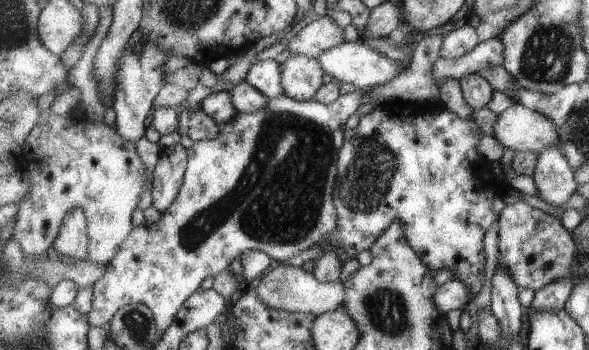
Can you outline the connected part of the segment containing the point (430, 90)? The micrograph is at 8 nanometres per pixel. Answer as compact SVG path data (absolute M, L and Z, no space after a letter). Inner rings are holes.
M423 35L422 39L415 44L413 56L409 66L401 72L397 78L389 81L389 84L376 85L370 87L369 92L363 96L363 104L371 103L374 107L393 102L395 97L400 97L400 101L420 102L427 99L432 104L441 104L440 84L433 78L433 66L439 60L440 49L443 46L444 36Z

